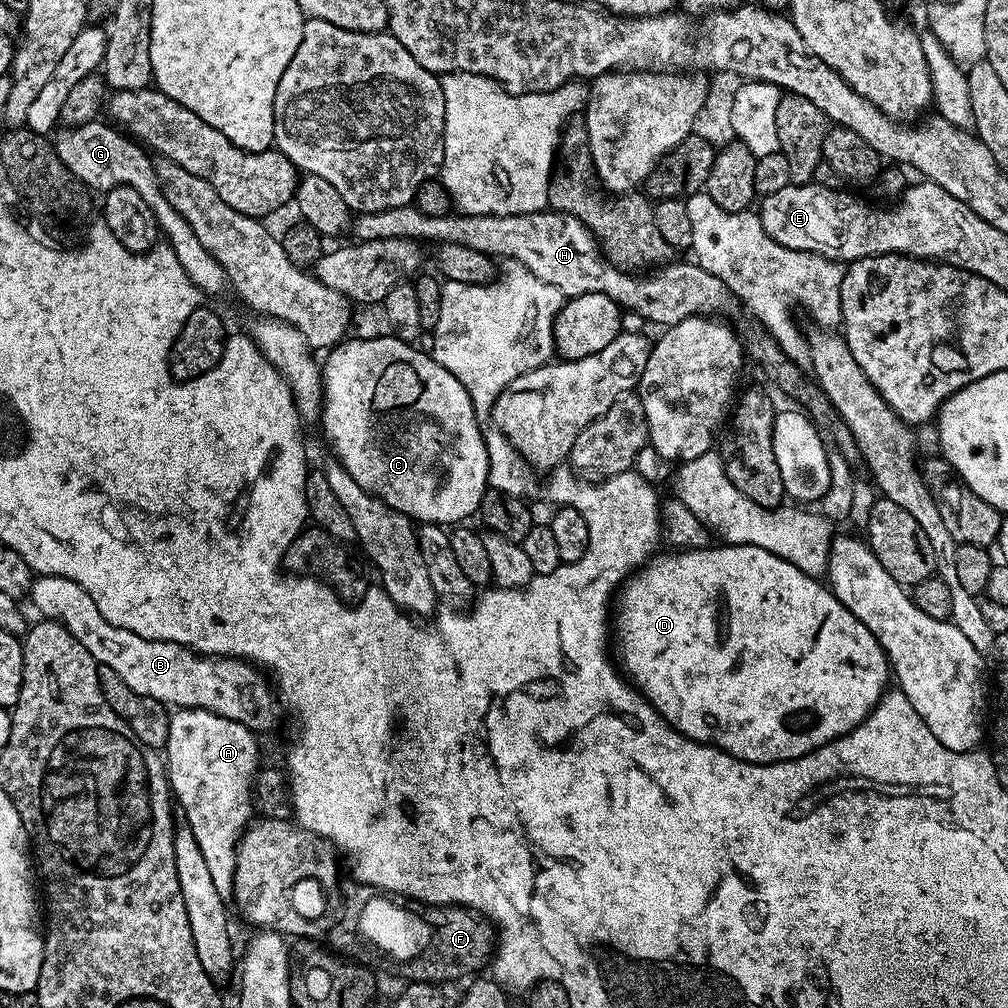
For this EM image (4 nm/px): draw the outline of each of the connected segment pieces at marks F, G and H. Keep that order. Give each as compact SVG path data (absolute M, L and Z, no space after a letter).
M428 906L423 909L422 919L428 927L426 946L413 960L403 965L402 972L412 982L441 982L456 980L467 972L476 972L489 963L494 952L494 928L481 913L459 906Z
M94 119L88 124L69 127L61 131L60 137L55 137L54 147L58 158L62 158L64 165L89 189L107 190L118 186L130 186L142 194L146 206L156 219L156 227L161 233L168 235L167 243L178 256L178 262L182 270L190 278L190 282L200 289L201 293L220 292L226 288L226 277L222 266L198 242L194 230L190 230L190 222L166 202L164 187L160 185L160 179L156 177L156 166L153 157L137 141L129 138L123 131L117 130L111 123L100 124L99 119Z
M412 204L398 206L390 210L361 212L351 221L350 232L357 241L385 240L398 238L413 242L432 240L433 245L457 243L468 246L482 254L515 262L526 266L530 274L558 286L565 297L584 294L604 294L612 298L621 309L633 312L644 320L659 326L671 326L682 322L687 316L710 316L724 314L734 305L732 291L725 286L722 278L702 270L695 262L676 264L669 262L653 276L633 274L631 271L617 268L600 250L600 244L592 237L590 231L578 218L569 213L545 210L527 212L513 216L466 216L449 214L430 218L422 214Z

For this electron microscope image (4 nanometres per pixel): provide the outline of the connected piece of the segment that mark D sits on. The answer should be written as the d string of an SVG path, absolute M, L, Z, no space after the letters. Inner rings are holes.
M720 542L717 545L717 548L709 546L668 550L665 556L653 555L647 564L637 568L624 581L614 600L614 656L619 667L626 673L627 679L655 708L656 713L684 736L689 736L700 744L721 748L734 758L757 766L777 764L783 760L805 756L806 753L821 748L823 744L854 731L879 704L881 696L890 684L888 656L874 638L874 634L870 634L870 630L866 630L866 626L862 626L862 622L858 622L858 618L854 618L854 614L850 614L850 610L846 610L846 606L838 602L831 587L825 586L817 577L808 576L798 570L798 566L778 558L778 554L770 554L769 550L752 544L734 545ZM720 600L724 603L724 633L720 633Z

